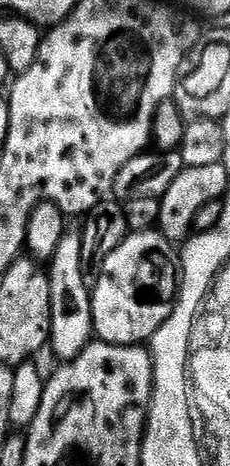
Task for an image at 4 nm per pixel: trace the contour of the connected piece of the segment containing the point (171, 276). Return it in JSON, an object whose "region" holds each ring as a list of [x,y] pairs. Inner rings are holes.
{"region":[[[160,231],[129,232],[116,247],[114,254],[106,258],[102,274],[92,288],[92,327],[95,335],[107,344],[140,346],[151,341],[152,335],[160,329],[162,322],[170,318],[172,307],[176,305],[181,279],[177,249]]]}

